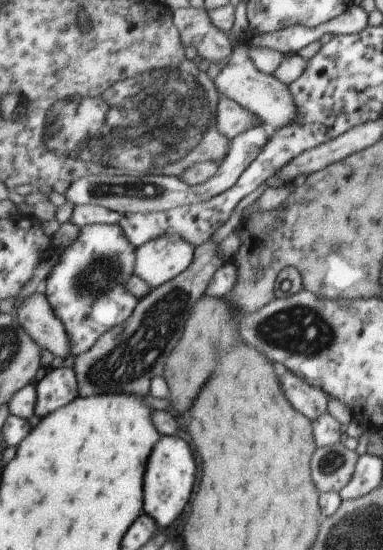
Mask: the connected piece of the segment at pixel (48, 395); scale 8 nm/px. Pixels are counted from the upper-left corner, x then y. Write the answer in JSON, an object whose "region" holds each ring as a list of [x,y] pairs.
{"region":[[[74,366],[48,369],[37,381],[37,416],[48,417],[80,397],[80,382]]]}

